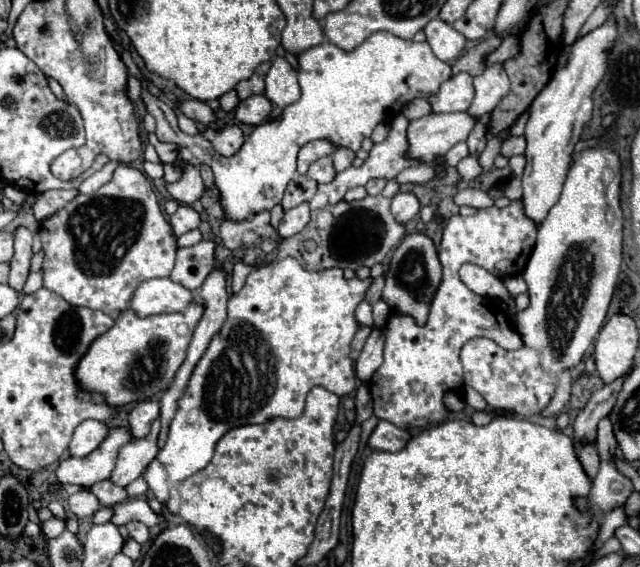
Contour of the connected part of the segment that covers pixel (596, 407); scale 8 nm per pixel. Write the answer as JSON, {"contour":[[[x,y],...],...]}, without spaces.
{"contour":[[[624,378],[612,382],[612,384],[604,384],[598,392],[594,392],[588,400],[588,404],[580,410],[580,414],[574,420],[574,440],[578,444],[596,442],[596,426],[602,418],[606,418],[612,410],[612,406],[616,404],[620,386],[622,386]]]}

